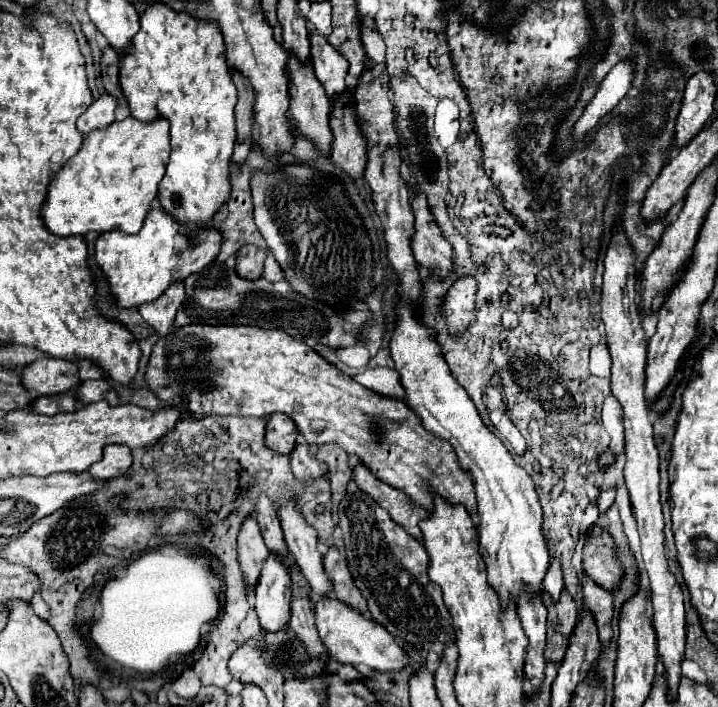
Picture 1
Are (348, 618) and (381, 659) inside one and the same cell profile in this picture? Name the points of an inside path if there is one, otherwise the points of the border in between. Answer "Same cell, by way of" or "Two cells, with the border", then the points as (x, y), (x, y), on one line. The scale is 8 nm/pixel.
Same cell, by way of (360, 642)

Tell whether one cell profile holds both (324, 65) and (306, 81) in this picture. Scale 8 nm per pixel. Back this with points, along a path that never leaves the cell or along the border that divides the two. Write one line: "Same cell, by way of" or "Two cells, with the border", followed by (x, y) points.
Two cells, with the border (310, 62), (313, 64), (315, 75), (318, 77), (319, 83), (322, 83), (323, 89), (326, 91), (327, 97), (333, 101)

